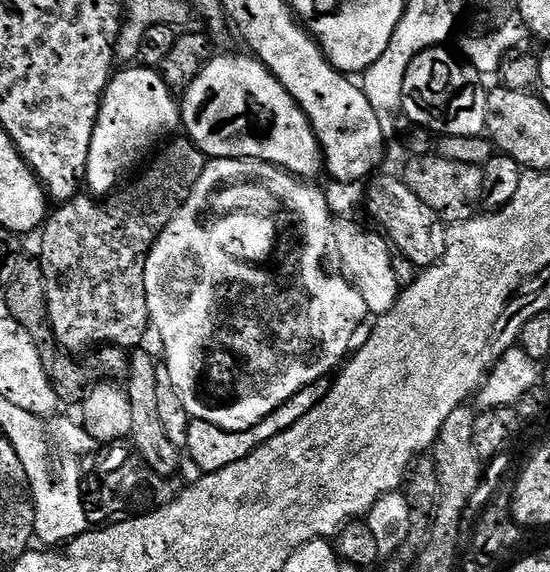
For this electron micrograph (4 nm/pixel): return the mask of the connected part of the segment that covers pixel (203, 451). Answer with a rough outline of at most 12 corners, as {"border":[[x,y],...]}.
{"border":[[321,380],[258,425],[226,431],[191,419],[187,455],[201,473],[244,459],[328,394]]}

